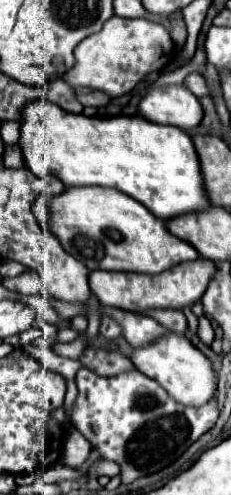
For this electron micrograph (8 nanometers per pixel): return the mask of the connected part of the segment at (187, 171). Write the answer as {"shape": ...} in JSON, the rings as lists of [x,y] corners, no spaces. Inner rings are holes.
{"shape":[[[35,100],[23,106],[21,118],[21,136],[19,148],[23,152],[25,166],[33,170],[33,164],[39,162],[45,168],[51,168],[53,176],[57,176],[65,186],[109,186],[115,188],[137,202],[141,202],[153,216],[161,220],[169,220],[179,214],[203,210],[209,204],[203,178],[199,168],[199,158],[193,148],[191,136],[175,126],[161,126],[145,120],[143,116],[113,116],[113,118],[97,118],[85,114],[71,114],[49,100]]]}

